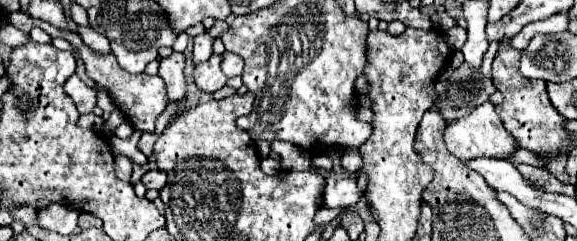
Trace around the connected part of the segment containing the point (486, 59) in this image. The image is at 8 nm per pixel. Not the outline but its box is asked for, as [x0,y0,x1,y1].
[480,41,498,75]

